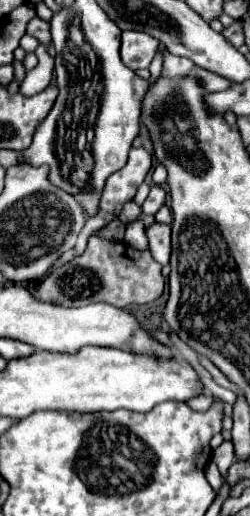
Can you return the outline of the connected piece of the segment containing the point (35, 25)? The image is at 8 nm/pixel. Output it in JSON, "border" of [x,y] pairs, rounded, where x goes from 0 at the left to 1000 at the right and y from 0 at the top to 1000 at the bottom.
{"border":[[[160,33],[120,37],[104,64],[128,68],[128,72],[144,72],[160,83],[184,83],[184,87],[208,83],[208,76],[200,76],[200,48],[184,41],[168,41]]]}

